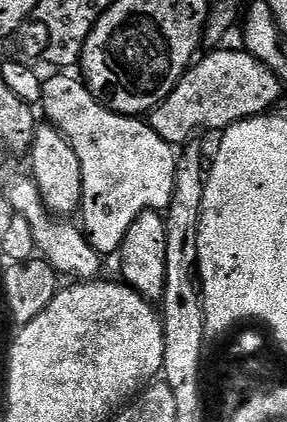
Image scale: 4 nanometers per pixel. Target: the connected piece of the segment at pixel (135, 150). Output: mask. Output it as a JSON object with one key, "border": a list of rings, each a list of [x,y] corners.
{"border":[[[51,74],[43,82],[39,104],[45,115],[46,123],[51,124],[73,146],[73,154],[81,161],[81,178],[83,179],[83,203],[81,205],[81,227],[83,235],[104,258],[114,257],[123,245],[129,226],[143,212],[166,213],[173,198],[175,181],[175,162],[177,152],[166,144],[146,119],[134,116],[122,116],[106,108],[96,100],[87,89],[87,85],[75,74]]]}

